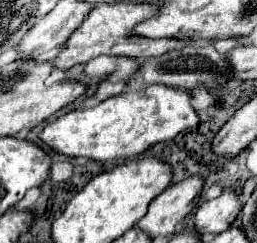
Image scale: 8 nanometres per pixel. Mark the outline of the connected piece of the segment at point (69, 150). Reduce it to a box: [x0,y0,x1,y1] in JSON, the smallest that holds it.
[40,85,198,161]

